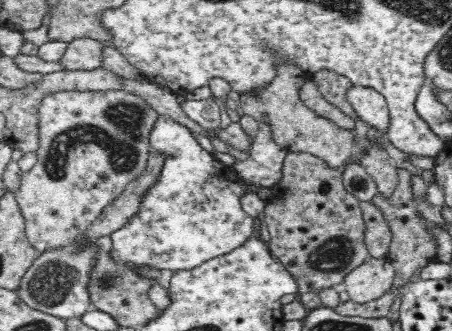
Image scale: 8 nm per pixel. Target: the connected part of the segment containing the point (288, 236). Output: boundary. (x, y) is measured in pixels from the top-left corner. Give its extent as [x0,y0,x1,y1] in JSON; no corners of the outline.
[264,69,372,296]

